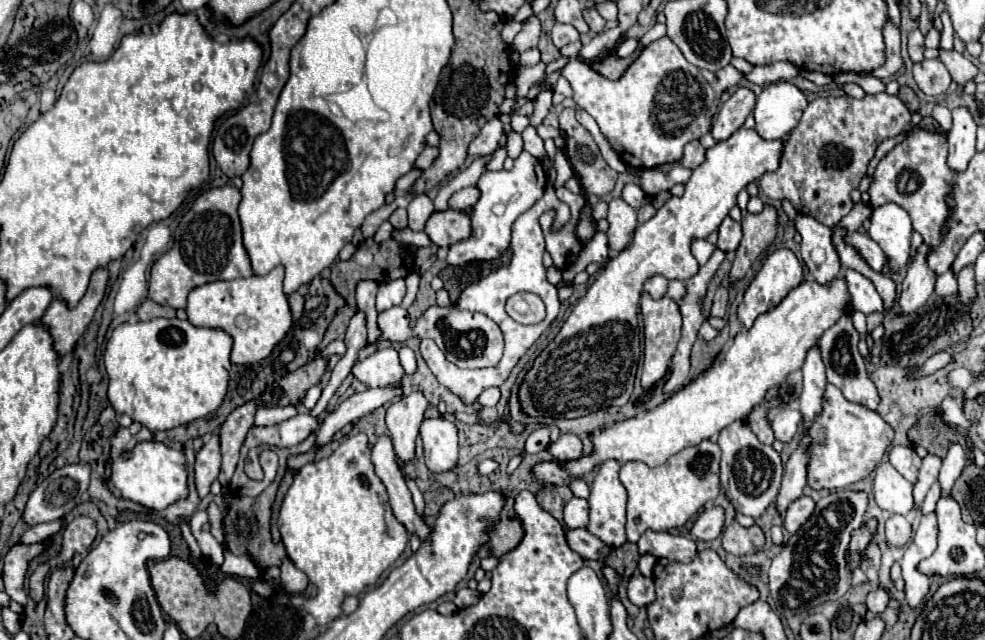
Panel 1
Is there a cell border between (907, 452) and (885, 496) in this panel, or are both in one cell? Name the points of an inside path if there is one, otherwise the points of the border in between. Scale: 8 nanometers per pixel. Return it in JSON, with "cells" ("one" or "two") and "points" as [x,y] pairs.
{"cells":"two","points":[[886,459],[889,460],[894,469],[904,479],[913,484]]}

